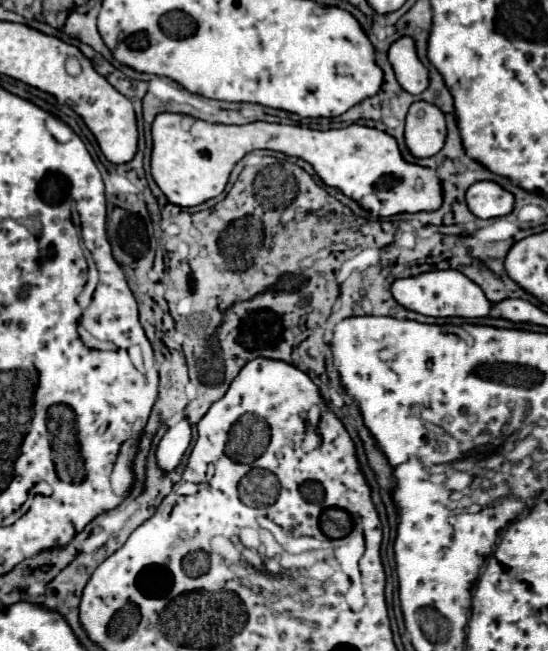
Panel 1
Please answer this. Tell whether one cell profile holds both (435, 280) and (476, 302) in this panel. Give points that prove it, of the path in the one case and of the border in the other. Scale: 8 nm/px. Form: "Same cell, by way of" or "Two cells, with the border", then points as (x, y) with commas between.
Same cell, by way of (455, 296)

